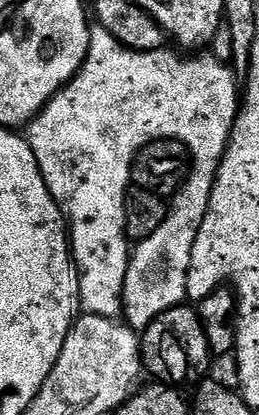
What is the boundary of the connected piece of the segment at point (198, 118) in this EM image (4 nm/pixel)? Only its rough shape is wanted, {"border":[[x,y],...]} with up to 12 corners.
{"border":[[127,49],[26,126],[69,228],[79,307],[116,320],[136,154],[180,141],[187,237],[239,114],[230,64]]}

